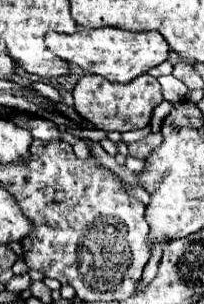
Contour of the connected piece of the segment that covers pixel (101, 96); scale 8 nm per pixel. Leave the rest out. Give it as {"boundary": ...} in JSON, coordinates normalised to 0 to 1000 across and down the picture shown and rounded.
{"boundary":[[[716,240],[667,257],[637,276],[559,276],[529,270],[500,250],[422,243],[382,263],[363,289],[363,362],[461,408],[461,421],[510,434],[627,434],[627,428],[686,428],[735,408],[735,382],[755,355],[794,336],[789,280],[770,257]]]}

